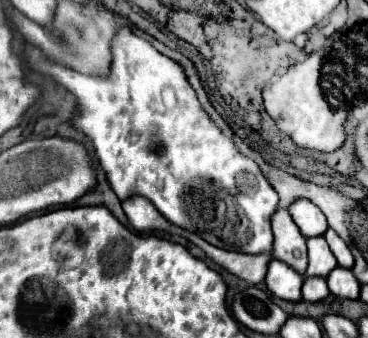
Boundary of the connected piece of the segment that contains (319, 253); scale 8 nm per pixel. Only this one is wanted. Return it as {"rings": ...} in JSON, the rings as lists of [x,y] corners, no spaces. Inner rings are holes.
{"rings":[[[322,236],[308,238],[308,270],[306,276],[328,276],[330,270],[338,266],[334,254],[330,254],[330,248],[326,246],[326,240]]]}

